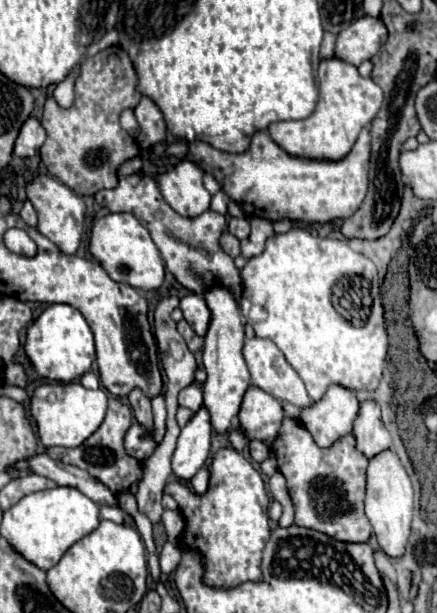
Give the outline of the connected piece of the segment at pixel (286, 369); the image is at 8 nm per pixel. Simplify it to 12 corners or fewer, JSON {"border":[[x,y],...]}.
{"border":[[244,342],[252,386],[300,410],[312,400],[278,346]]}

